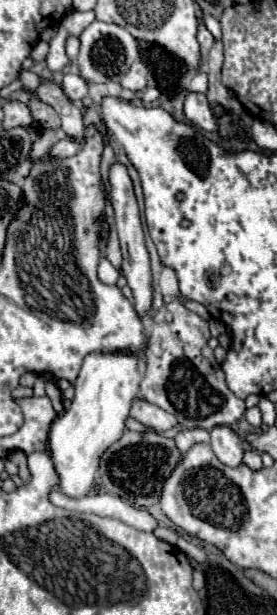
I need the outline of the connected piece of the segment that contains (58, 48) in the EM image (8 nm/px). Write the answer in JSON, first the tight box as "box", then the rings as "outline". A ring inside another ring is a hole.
{"box":[46,31,69,72],"outline":[[[59,31],[51,41],[51,49],[49,49],[49,57],[46,57],[46,64],[51,72],[61,72],[69,63],[67,55],[65,55],[65,39],[67,39],[67,31]]]}

